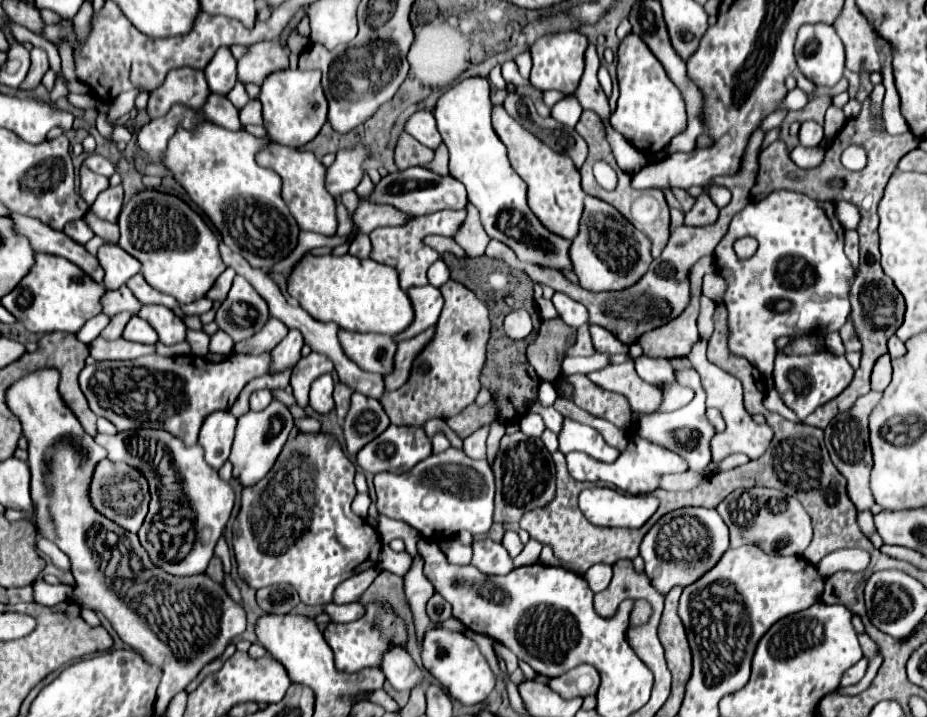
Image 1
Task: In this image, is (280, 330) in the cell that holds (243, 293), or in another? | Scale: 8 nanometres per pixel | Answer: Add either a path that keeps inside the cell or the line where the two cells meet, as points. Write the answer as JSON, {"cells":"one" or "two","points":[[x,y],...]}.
{"cells":"two","points":[[236,345],[260,332],[270,320],[270,317]]}

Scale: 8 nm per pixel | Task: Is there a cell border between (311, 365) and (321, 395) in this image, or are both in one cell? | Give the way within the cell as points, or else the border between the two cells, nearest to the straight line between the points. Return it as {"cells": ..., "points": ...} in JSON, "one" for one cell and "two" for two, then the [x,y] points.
{"cells":"two","points":[[308,404],[309,392],[311,386],[314,384],[314,381],[317,380],[317,378],[324,376],[325,374],[334,374]]}

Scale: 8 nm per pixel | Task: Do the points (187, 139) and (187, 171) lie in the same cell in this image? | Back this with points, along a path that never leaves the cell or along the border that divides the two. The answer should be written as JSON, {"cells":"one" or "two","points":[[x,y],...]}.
{"cells":"one","points":[[198,157]]}

